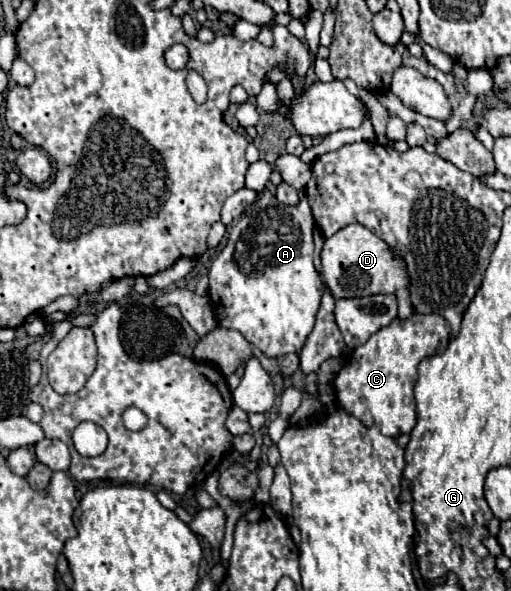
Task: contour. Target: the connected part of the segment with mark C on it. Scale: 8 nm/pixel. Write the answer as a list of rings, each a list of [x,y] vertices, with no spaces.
[[[414,311],[408,319],[396,317],[388,327],[382,327],[364,345],[352,351],[352,367],[340,369],[334,381],[338,405],[364,421],[364,425],[378,425],[384,435],[394,439],[410,433],[418,421],[414,401],[418,363],[432,353],[442,353],[448,347],[448,341],[450,325],[442,315],[422,315]]]

